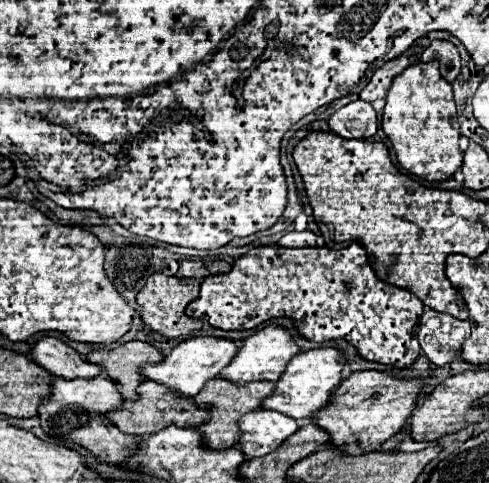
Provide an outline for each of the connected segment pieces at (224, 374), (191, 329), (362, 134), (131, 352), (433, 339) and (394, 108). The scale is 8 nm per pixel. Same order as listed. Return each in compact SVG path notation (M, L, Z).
M267 324L265 328L261 328L259 332L251 334L243 346L239 348L237 356L231 360L231 364L227 364L221 370L221 378L227 378L235 384L247 384L253 380L271 380L277 382L281 378L281 372L285 372L289 360L293 360L293 356L297 356L297 352L301 352L301 348L297 346L295 338L291 336L291 332L285 326L279 324Z
M155 272L147 278L147 284L137 294L137 306L141 320L155 332L163 334L165 338L177 338L177 336L191 336L197 330L201 330L201 320L185 316L185 308L191 300L199 296L199 280L193 278L177 278L177 276L165 276L161 272Z
M353 100L329 118L329 128L343 138L371 138L377 132L377 114L365 100Z
M131 340L115 350L93 350L87 356L89 362L103 364L107 376L125 388L137 388L145 380L139 368L145 364L157 364L163 360L163 354L149 342Z
M427 308L421 316L417 338L425 356L433 364L445 366L461 356L461 346L469 334L469 320L457 320L455 316Z
M417 62L393 78L383 110L383 132L393 144L397 162L423 180L447 180L463 162L459 150L459 122L451 84L439 74L439 62Z

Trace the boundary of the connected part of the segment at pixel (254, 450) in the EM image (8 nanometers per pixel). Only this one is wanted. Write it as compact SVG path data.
M255 410L239 420L241 450L249 456L265 456L277 450L291 434L297 432L297 420L273 410Z

